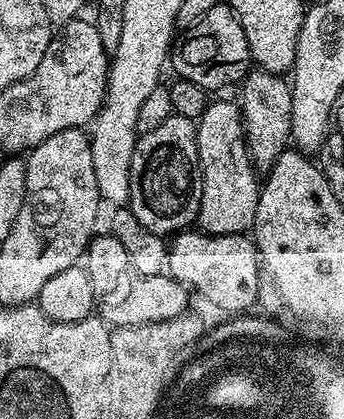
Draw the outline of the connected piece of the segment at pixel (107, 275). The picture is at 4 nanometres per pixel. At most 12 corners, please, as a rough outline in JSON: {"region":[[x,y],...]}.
{"region":[[112,233],[83,263],[96,310],[113,327],[167,321],[191,291],[168,273],[139,273]]}

